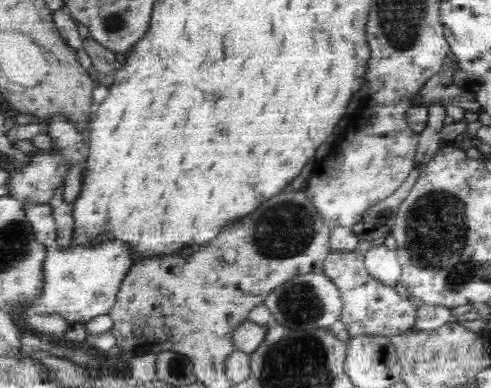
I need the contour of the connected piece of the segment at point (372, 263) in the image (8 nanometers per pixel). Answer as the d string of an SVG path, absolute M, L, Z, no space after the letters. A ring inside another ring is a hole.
M383 244L370 246L370 249L364 251L363 261L371 280L388 288L394 288L401 282L402 267L397 251L390 250Z

